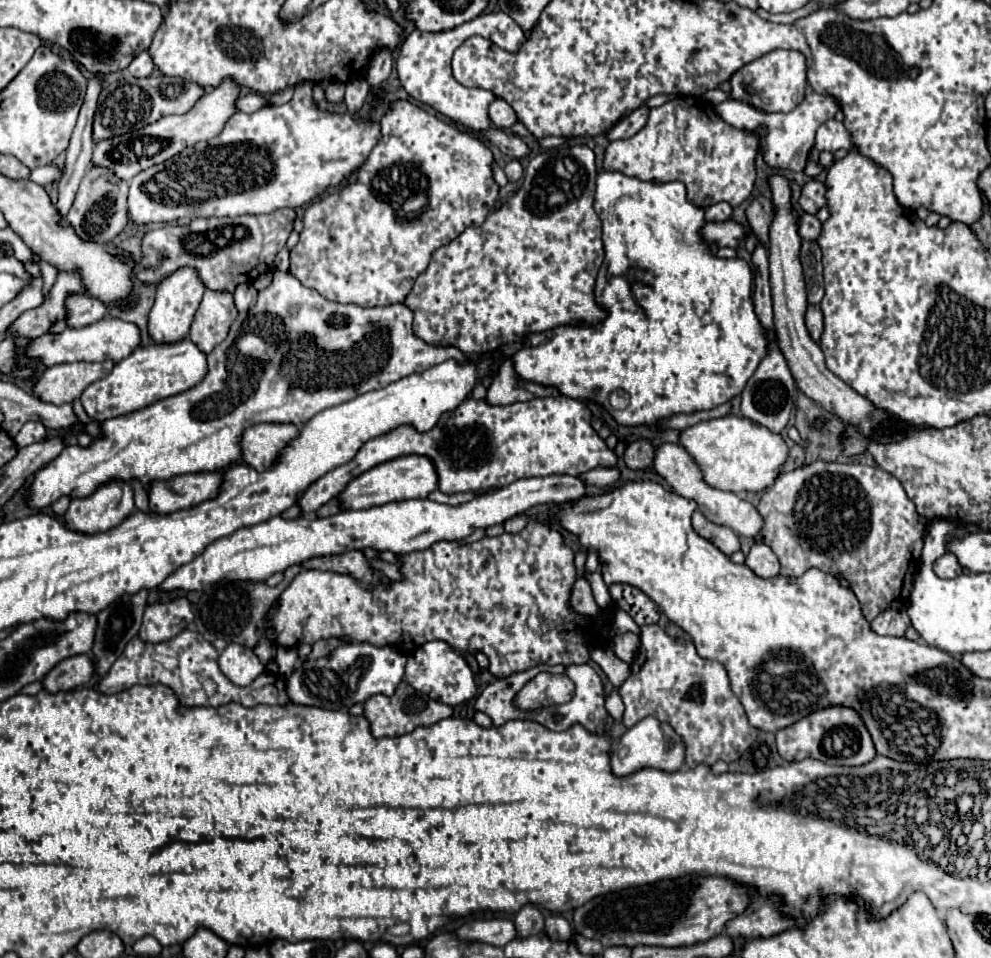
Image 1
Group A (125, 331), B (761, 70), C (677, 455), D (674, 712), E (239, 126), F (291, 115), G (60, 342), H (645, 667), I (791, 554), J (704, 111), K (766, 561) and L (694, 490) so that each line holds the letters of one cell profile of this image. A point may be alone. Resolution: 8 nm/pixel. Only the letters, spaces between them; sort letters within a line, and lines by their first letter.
A G
B
C L
D H
E F
I
J
K

